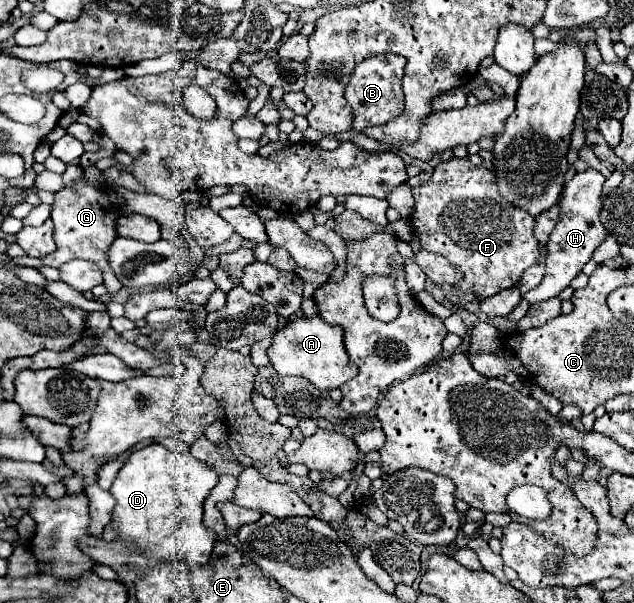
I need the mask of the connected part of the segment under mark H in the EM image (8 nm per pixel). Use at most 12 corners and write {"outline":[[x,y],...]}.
{"outline":[[605,177],[565,185],[547,243],[547,273],[525,301],[557,297],[605,241]]}

